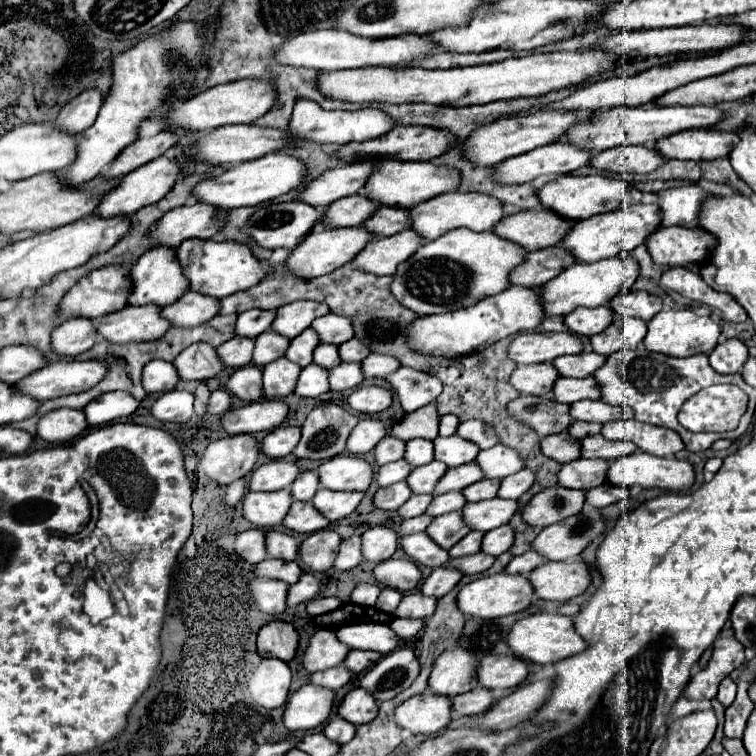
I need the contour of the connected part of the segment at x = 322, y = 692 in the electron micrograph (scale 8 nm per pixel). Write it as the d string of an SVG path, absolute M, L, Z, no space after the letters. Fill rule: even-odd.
M306 684L288 698L284 726L288 730L314 730L324 724L332 712L336 692Z

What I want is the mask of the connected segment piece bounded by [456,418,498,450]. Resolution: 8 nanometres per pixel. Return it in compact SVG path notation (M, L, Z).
M476 418L462 422L462 424L458 426L458 432L456 432L456 434L458 434L460 438L468 438L470 442L476 442L482 450L484 450L484 448L492 448L494 444L498 444L498 440L496 440L492 428L490 428L486 422L476 420Z

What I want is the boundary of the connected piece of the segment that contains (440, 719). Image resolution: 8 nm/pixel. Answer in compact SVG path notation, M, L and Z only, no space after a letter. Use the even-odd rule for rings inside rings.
M438 694L412 696L396 708L396 722L414 734L436 734L450 724L452 700Z

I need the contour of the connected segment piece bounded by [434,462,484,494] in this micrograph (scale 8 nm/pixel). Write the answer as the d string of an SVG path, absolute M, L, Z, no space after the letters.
M468 462L462 464L458 468L450 468L438 482L438 488L434 490L434 494L444 494L444 492L452 492L452 490L464 490L466 486L482 480L482 468L476 462Z

